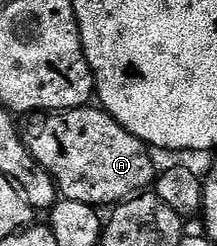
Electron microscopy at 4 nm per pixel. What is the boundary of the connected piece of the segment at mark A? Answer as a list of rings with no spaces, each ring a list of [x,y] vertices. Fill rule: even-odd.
[[[89,104],[77,110],[49,113],[33,130],[25,129],[26,148],[56,181],[56,188],[67,201],[97,208],[115,207],[127,198],[143,194],[155,183],[158,166],[152,163],[149,147],[138,136],[126,132],[114,116]]]

